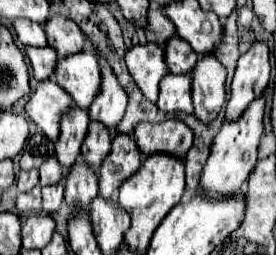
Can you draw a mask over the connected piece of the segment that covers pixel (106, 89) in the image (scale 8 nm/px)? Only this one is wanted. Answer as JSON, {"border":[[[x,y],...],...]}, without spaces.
{"border":[[[99,59],[101,63],[101,95],[93,99],[93,107],[89,107],[89,117],[101,121],[107,127],[115,127],[125,113],[127,107],[127,93],[117,83],[117,75],[113,75],[113,69],[105,59]]]}

